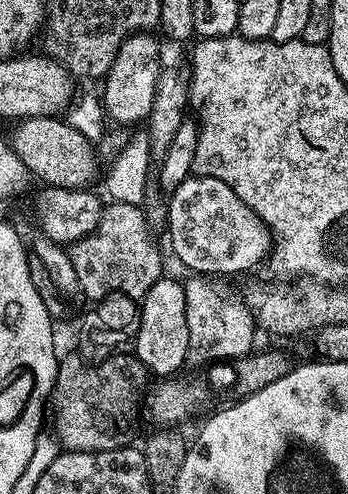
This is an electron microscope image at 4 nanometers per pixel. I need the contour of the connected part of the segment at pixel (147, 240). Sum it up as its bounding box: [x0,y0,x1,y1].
[69,202,163,300]

